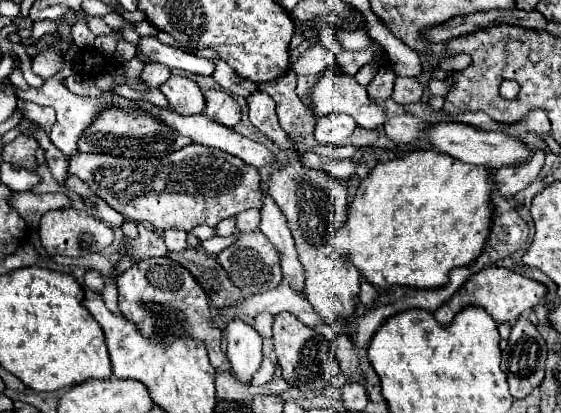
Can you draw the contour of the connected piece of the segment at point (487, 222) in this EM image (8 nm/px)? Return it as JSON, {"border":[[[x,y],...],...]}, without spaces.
{"border":[[[422,149],[410,151],[404,157],[392,159],[388,163],[378,163],[374,167],[374,171],[370,169],[370,173],[362,179],[362,183],[358,187],[358,193],[350,203],[346,223],[334,235],[334,249],[336,249],[338,255],[344,255],[362,273],[362,277],[370,285],[380,287],[382,291],[390,291],[392,285],[406,285],[406,287],[414,287],[414,289],[440,289],[448,283],[450,269],[470,265],[482,253],[482,249],[486,245],[486,239],[488,239],[488,233],[490,233],[490,227],[492,227],[492,215],[494,215],[494,209],[490,205],[490,193],[494,191],[494,185],[488,183],[488,175],[490,175],[490,171],[484,169],[484,167],[456,161],[454,157],[448,157],[446,153],[434,153],[434,151],[422,151]]]}

